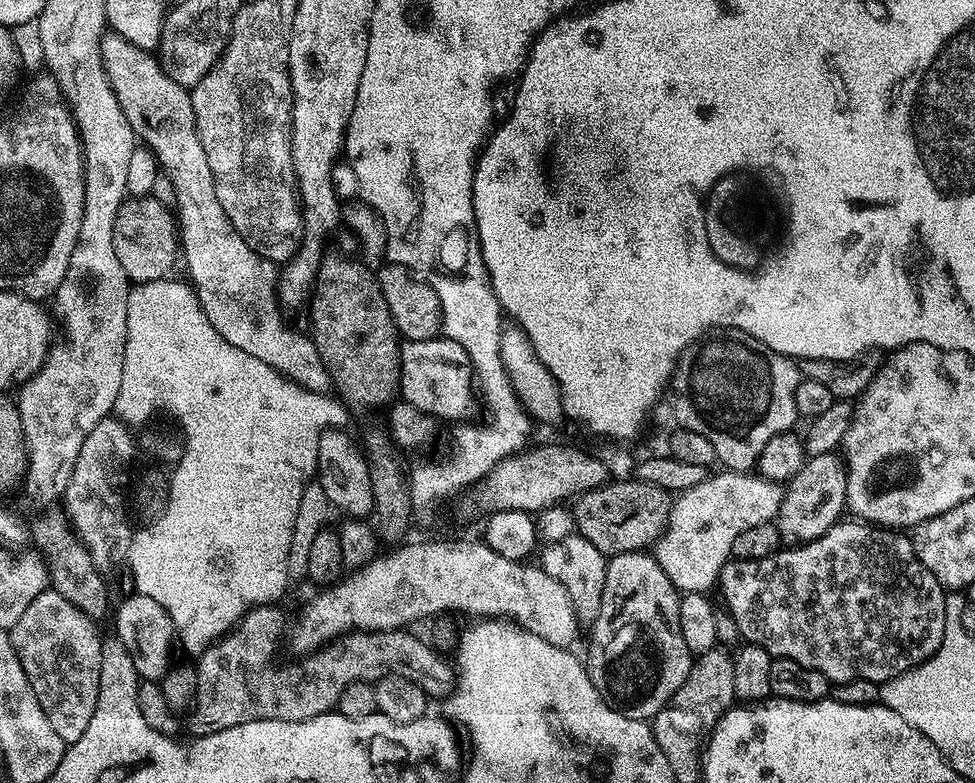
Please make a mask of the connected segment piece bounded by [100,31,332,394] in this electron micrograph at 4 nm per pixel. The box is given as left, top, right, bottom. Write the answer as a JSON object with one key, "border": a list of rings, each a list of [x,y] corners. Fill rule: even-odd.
{"border":[[[109,31],[100,45],[108,80],[112,83],[112,89],[130,126],[148,151],[156,157],[159,169],[168,175],[176,191],[174,215],[178,221],[182,264],[188,267],[187,279],[196,293],[210,326],[214,326],[214,330],[218,330],[218,334],[222,334],[222,338],[226,338],[230,346],[238,346],[238,350],[246,350],[250,358],[258,358],[258,362],[265,362],[276,372],[294,381],[308,392],[329,393],[332,380],[314,346],[311,335],[304,333],[303,336],[298,329],[291,328],[284,321],[283,310],[285,309],[278,295],[277,265],[253,250],[246,242],[246,238],[242,238],[242,234],[234,230],[230,218],[226,218],[226,210],[222,210],[222,205],[218,202],[214,176],[210,172],[209,161],[202,148],[202,138],[195,124],[191,91],[174,82],[172,75],[165,70],[164,65],[149,49],[134,46],[134,42],[126,42],[126,38],[122,38],[118,33]]]}

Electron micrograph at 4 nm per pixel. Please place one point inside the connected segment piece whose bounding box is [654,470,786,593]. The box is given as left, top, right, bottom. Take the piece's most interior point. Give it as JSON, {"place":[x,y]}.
{"place":[706,520]}

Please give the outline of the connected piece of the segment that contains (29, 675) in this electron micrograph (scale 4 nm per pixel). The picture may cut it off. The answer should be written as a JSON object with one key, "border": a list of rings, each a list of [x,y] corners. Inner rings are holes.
{"border":[[[46,590],[42,594],[38,594],[38,598],[34,598],[34,602],[30,602],[30,606],[26,606],[22,618],[18,618],[18,622],[14,622],[14,626],[10,629],[14,654],[18,654],[18,662],[22,662],[22,670],[26,670],[26,678],[34,690],[34,698],[38,698],[38,706],[42,706],[42,711],[46,713],[46,719],[49,720],[51,728],[58,733],[58,738],[64,740],[65,745],[78,742],[78,738],[82,738],[82,734],[86,734],[86,726],[90,726],[90,718],[94,718],[94,706],[98,706],[100,701],[98,678],[102,674],[102,636],[96,633],[96,628],[98,628],[97,623],[86,614],[82,614],[82,610],[78,610],[78,606],[74,606],[74,602],[66,602],[66,598],[62,598],[62,594],[58,594],[55,590]]]}

